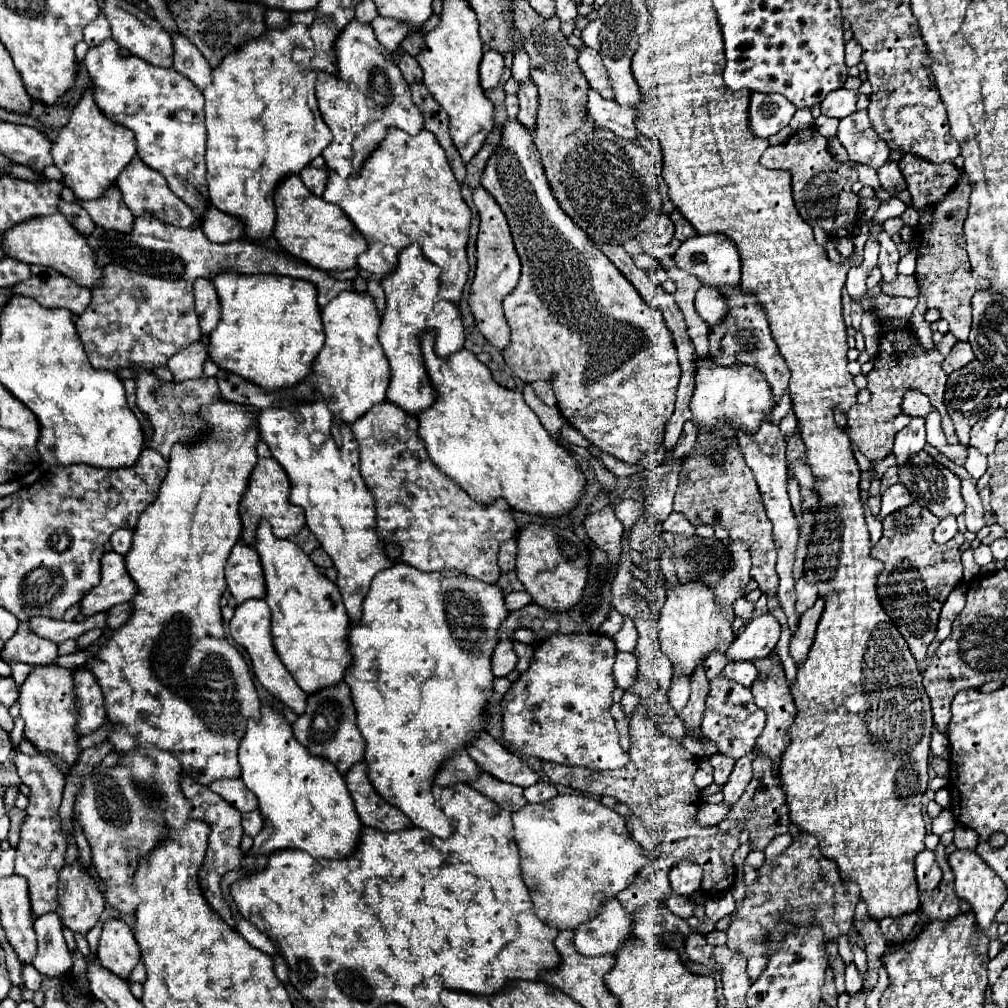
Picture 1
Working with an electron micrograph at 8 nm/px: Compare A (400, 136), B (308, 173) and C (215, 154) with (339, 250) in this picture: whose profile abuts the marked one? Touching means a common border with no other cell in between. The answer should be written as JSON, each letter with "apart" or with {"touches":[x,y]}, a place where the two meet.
{"A":{"touches":[351,223]},"B":{"touches":[308,187]},"C":{"touches":[273,199]}}

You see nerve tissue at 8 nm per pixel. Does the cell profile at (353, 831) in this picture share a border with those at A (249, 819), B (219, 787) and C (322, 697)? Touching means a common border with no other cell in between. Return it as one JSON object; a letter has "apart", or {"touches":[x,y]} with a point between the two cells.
{"A":{"touches":[262,820]},"B":{"touches":[250,790]},"C":{"touches":[314,754]}}

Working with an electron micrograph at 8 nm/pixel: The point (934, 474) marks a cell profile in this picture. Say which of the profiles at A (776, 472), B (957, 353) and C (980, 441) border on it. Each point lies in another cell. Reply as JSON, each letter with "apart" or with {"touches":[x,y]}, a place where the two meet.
{"A":"apart","B":"apart","C":"apart"}

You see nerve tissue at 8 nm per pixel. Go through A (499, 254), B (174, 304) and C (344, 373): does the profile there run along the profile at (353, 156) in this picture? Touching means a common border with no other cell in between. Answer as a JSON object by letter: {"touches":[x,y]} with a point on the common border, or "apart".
{"A":"apart","B":"apart","C":"apart"}

